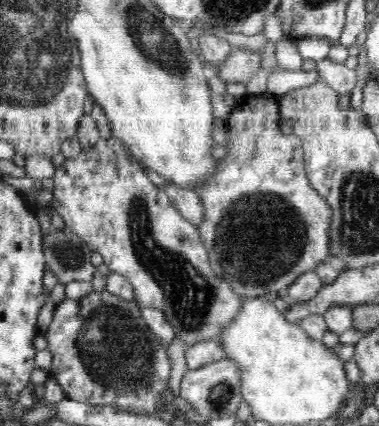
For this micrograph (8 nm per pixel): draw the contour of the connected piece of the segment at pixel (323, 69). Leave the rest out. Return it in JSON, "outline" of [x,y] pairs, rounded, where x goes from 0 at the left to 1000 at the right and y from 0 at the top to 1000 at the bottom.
{"outline":[[[868,136],[834,143],[834,167],[844,188],[879,207],[894,223],[923,221],[945,192],[939,164],[918,157],[910,148],[887,146]]]}

